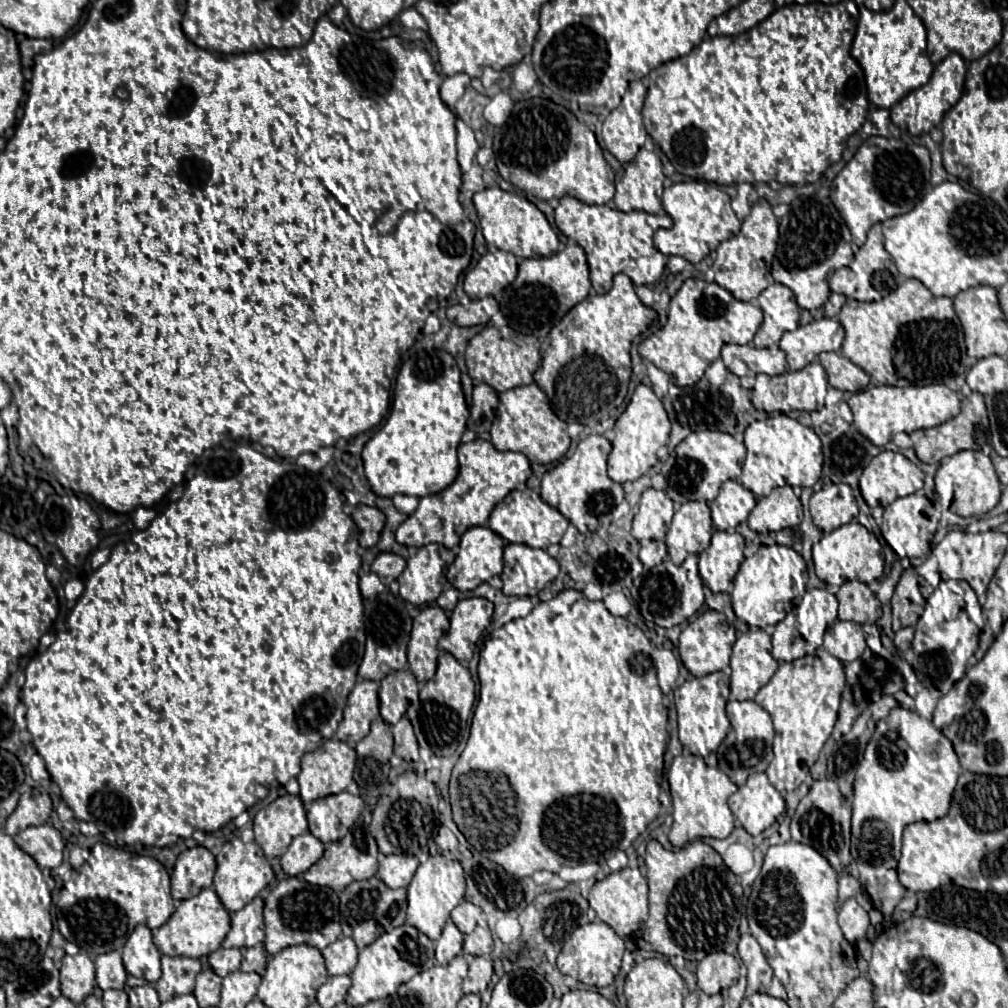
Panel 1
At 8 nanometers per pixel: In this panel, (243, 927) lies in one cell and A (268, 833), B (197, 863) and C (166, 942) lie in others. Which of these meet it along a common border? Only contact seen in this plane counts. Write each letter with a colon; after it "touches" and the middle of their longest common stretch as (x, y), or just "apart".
A: apart
B: apart
C: touches (229, 929)

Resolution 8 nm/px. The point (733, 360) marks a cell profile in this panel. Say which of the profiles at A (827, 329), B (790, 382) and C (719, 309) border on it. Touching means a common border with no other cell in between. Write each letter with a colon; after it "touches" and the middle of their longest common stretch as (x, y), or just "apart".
A: touches (785, 356)
B: touches (770, 374)
C: touches (731, 343)

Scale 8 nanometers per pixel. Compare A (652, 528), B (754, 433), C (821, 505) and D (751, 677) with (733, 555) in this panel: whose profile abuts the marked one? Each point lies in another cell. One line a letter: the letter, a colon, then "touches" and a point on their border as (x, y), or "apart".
A: apart
B: apart
C: apart
D: apart

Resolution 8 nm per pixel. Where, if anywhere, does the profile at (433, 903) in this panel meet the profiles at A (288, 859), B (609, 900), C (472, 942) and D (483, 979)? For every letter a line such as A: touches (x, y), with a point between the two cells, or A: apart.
A: apart
B: apart
C: apart
D: apart

